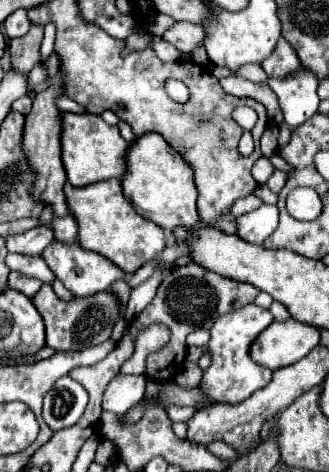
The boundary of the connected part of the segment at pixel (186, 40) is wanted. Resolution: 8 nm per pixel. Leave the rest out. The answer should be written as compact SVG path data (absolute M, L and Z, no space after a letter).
M175 22L175 26L171 30L167 30L163 34L163 38L167 42L171 42L179 52L191 54L191 50L195 50L195 46L203 46L205 30L203 30L203 26L197 26L197 24Z

